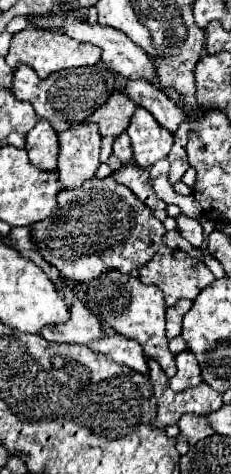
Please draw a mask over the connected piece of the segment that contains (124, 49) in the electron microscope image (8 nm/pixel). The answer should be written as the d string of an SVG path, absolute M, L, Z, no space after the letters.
M37 16L35 18L35 26L39 28L59 28L61 32L69 34L71 38L75 40L81 40L81 42L89 42L89 44L95 44L103 50L101 54L101 60L117 74L125 76L125 78L143 78L143 80L153 80L155 78L155 66L151 62L151 58L147 56L147 52L137 46L135 42L131 42L125 34L121 34L119 30L113 30L113 28L107 28L107 26L99 26L99 24L87 24L79 18L49 18L49 16Z

